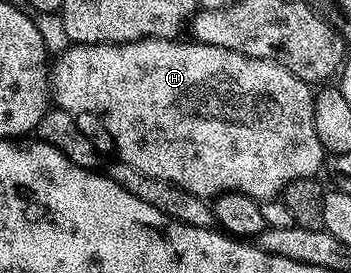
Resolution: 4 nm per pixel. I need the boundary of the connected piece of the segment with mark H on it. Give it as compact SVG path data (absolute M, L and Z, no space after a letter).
M144 38L141 42L128 42L122 46L77 46L72 44L62 57L54 64L54 73L50 78L50 90L59 109L70 110L77 116L93 114L104 125L106 133L116 145L119 161L130 164L146 176L166 180L194 196L211 200L227 190L242 192L257 200L272 200L277 197L291 181L299 178L316 178L326 162L326 152L318 140L314 124L314 90L307 82L294 76L289 70L283 70L277 62L267 62L261 58L248 58L238 52L230 52L217 46L203 46L202 43L170 38Z

